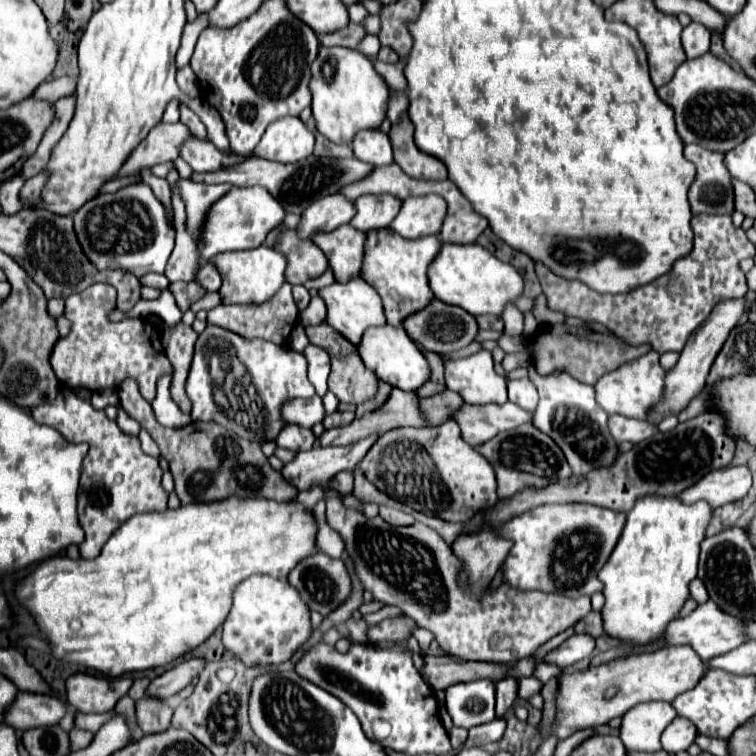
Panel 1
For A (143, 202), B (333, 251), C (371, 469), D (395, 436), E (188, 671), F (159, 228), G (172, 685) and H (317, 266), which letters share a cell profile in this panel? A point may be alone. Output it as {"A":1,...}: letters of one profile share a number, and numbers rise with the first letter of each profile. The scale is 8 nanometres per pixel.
{"A":1,"B":2,"C":3,"D":3,"E":4,"F":1,"G":4,"H":5}

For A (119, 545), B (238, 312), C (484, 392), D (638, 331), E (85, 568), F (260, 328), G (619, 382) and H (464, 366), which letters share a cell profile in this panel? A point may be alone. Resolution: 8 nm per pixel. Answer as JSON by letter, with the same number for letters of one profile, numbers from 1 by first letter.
{"A":1,"B":2,"C":3,"D":4,"E":1,"F":2,"G":5,"H":3}

